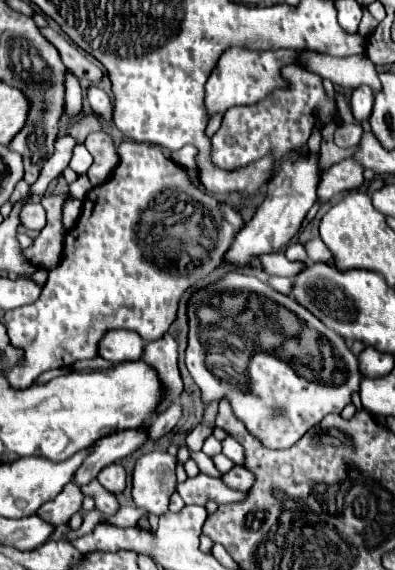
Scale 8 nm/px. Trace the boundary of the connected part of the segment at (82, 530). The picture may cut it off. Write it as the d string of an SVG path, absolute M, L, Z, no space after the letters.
M97 509L86 513L82 522L82 526L78 530L69 531L65 538L71 542L75 540L75 538L79 538L85 534L91 533L95 526L103 519L104 514Z

